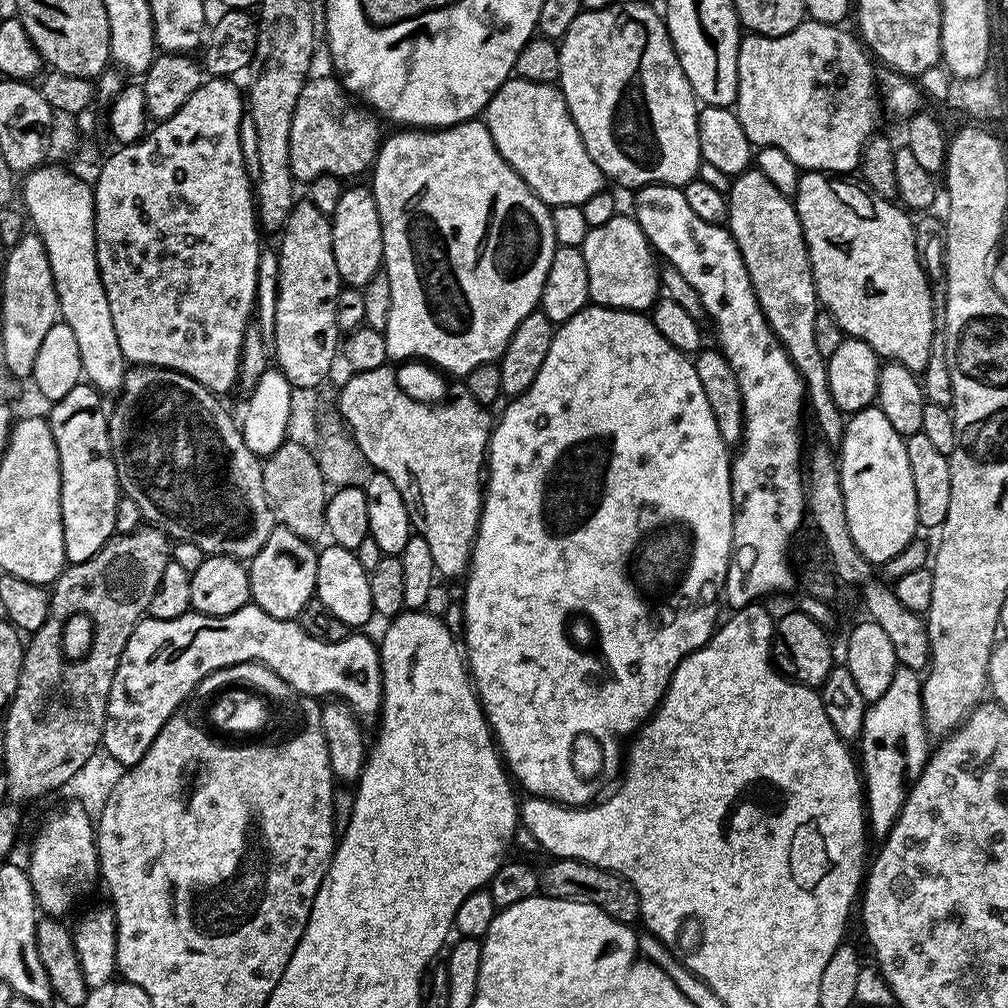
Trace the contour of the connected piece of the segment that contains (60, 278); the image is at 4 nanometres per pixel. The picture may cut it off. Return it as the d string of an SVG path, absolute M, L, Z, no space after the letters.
M45 162L32 169L22 180L23 211L39 236L50 262L50 270L56 287L56 297L60 303L59 315L62 323L70 326L75 340L78 341L78 355L82 357L83 379L101 394L119 393L124 387L126 361L122 346L118 346L118 334L114 334L114 318L110 318L110 302L106 302L106 290L96 261L96 198L91 183L84 181L83 175L77 174L71 167L63 168L60 164Z

